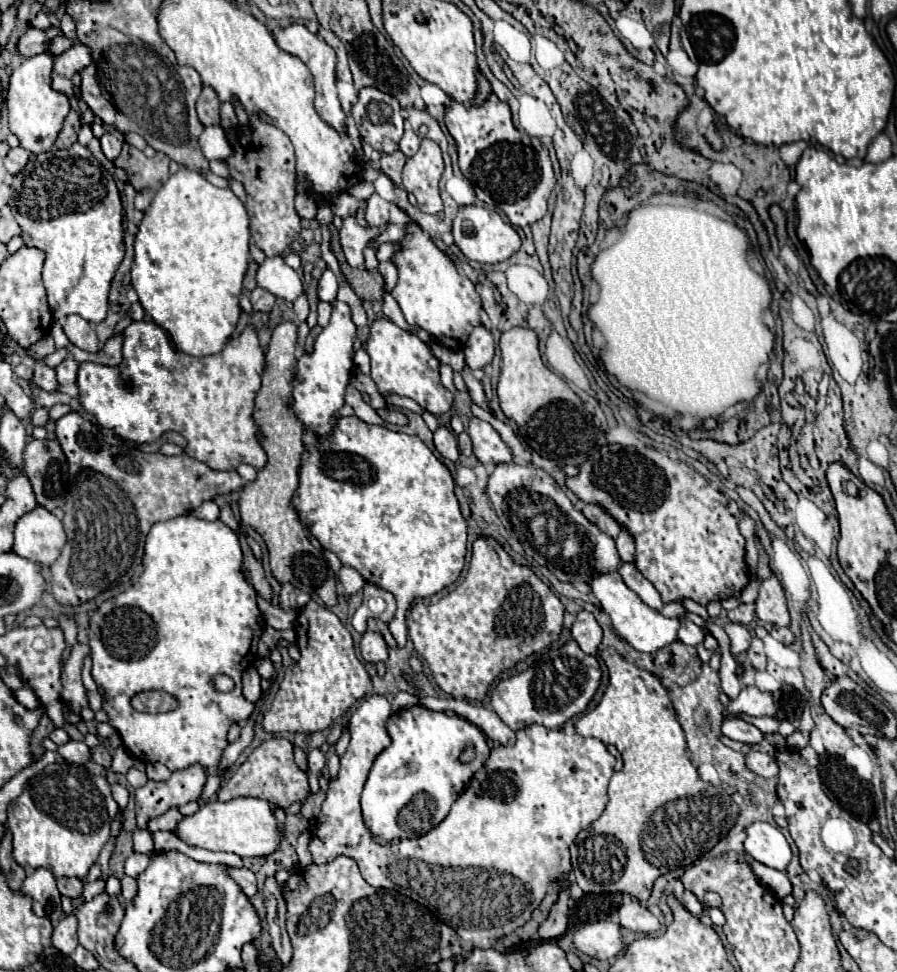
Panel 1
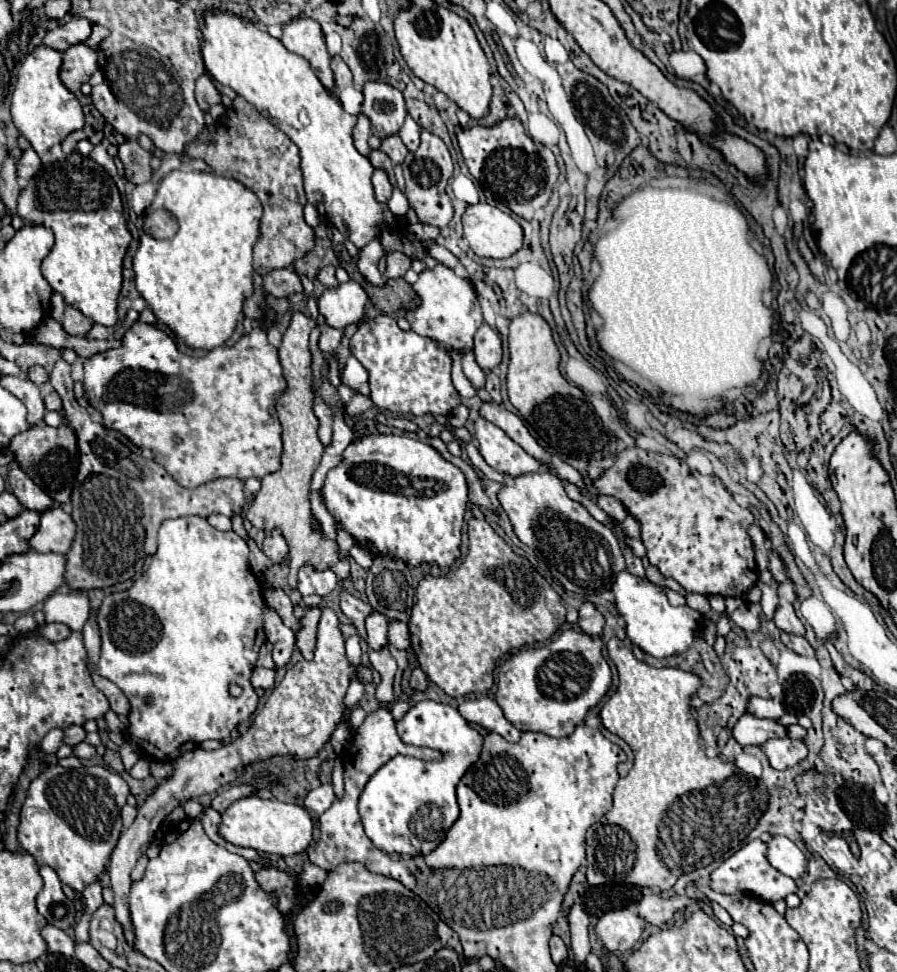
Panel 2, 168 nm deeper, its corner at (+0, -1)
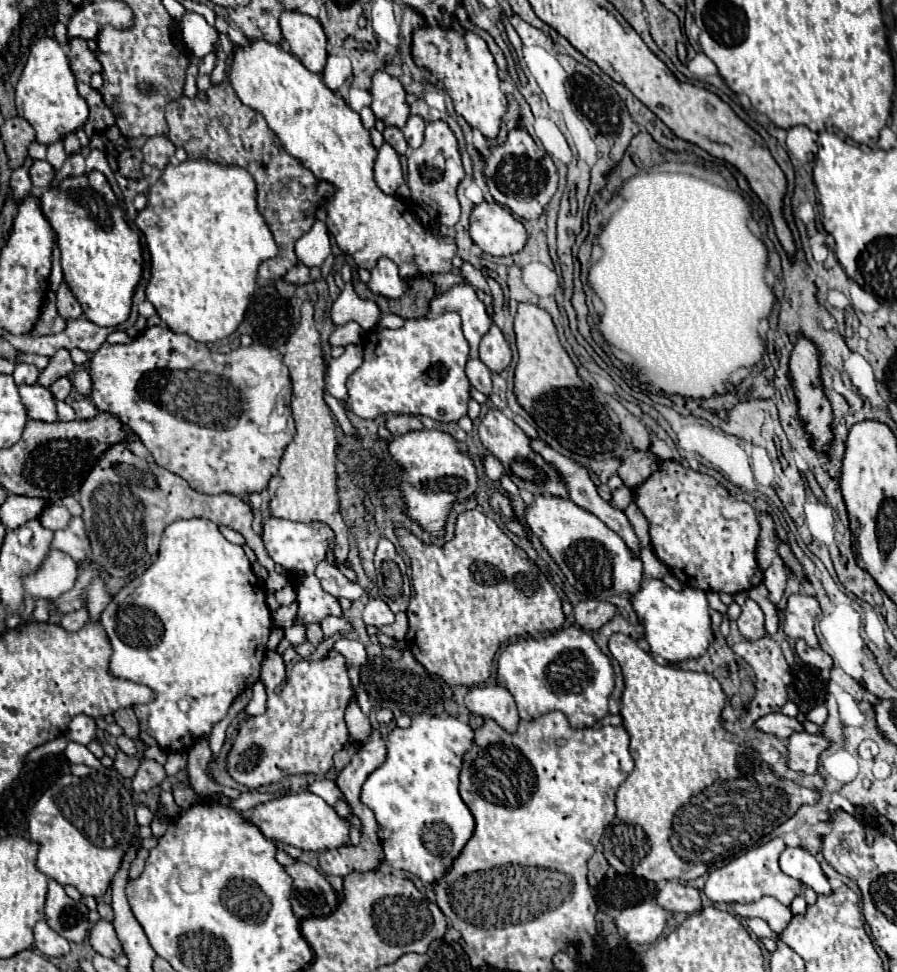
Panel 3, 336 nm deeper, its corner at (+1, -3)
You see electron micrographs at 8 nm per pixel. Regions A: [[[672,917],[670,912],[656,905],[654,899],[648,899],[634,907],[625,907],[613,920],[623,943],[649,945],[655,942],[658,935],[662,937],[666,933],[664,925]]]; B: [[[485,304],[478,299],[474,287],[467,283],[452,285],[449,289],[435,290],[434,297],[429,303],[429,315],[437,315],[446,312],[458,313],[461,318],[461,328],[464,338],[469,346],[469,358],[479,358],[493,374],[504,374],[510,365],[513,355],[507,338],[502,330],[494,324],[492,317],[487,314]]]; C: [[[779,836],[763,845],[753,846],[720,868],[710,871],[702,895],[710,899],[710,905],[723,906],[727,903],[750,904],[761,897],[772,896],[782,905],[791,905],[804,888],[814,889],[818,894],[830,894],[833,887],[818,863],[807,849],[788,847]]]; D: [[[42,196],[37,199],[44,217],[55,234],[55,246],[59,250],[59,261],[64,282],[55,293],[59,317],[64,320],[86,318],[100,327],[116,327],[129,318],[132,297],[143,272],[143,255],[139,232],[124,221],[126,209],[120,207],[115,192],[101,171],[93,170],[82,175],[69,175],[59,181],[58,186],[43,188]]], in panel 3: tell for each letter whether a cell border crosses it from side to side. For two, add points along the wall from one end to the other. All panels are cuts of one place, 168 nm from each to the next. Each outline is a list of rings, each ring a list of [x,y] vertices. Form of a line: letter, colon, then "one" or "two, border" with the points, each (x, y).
A: one
B: two, border (492, 321), (478, 343), (479, 357)
C: two, border (787, 846), (779, 855), (779, 868), (785, 874), (799, 880), (804, 887)
D: two, border (65, 281), (65, 285), (80, 305), (84, 316)

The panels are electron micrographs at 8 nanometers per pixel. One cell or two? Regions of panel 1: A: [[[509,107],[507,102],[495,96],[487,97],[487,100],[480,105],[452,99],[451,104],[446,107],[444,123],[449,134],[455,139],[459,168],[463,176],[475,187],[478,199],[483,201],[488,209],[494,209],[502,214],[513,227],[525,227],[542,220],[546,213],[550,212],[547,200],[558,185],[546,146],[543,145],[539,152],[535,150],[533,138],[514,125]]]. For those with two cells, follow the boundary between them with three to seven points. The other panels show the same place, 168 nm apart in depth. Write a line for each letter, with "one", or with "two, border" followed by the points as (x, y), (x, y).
A: one

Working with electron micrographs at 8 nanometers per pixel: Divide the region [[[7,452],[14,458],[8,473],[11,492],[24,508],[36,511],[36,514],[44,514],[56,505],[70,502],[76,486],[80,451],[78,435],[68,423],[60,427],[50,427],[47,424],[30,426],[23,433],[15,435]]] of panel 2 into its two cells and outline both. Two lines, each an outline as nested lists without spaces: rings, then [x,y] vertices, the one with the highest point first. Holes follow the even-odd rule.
[[[68,423],[61,424],[60,427],[50,427],[47,424],[30,426],[23,433],[15,435],[7,452],[14,458],[16,466],[21,467],[24,474],[27,474],[44,493],[51,496],[57,505],[70,502],[71,493],[76,486],[80,451],[78,435]]]
[[[15,462],[10,463],[8,474],[11,492],[17,496],[24,508],[36,511],[36,514],[44,514],[57,505]]]

